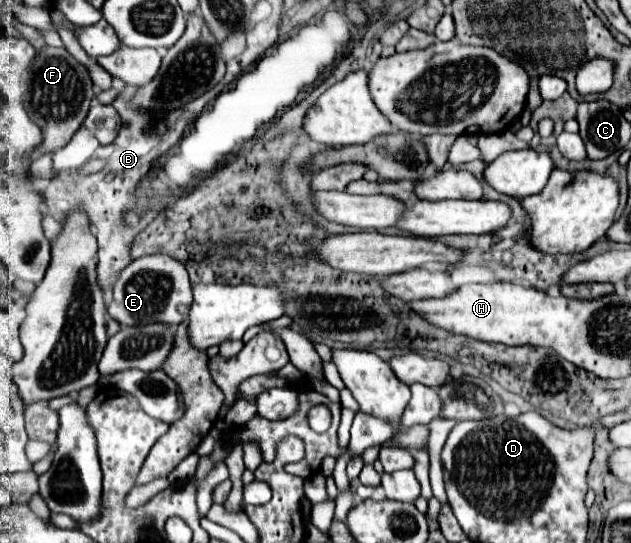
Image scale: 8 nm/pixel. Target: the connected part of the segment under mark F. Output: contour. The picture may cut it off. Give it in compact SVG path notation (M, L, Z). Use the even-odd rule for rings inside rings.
M42 47L36 51L30 67L22 75L22 105L30 119L42 129L42 143L34 149L34 157L62 149L76 129L84 123L92 101L92 79L88 69L78 63L64 47Z

